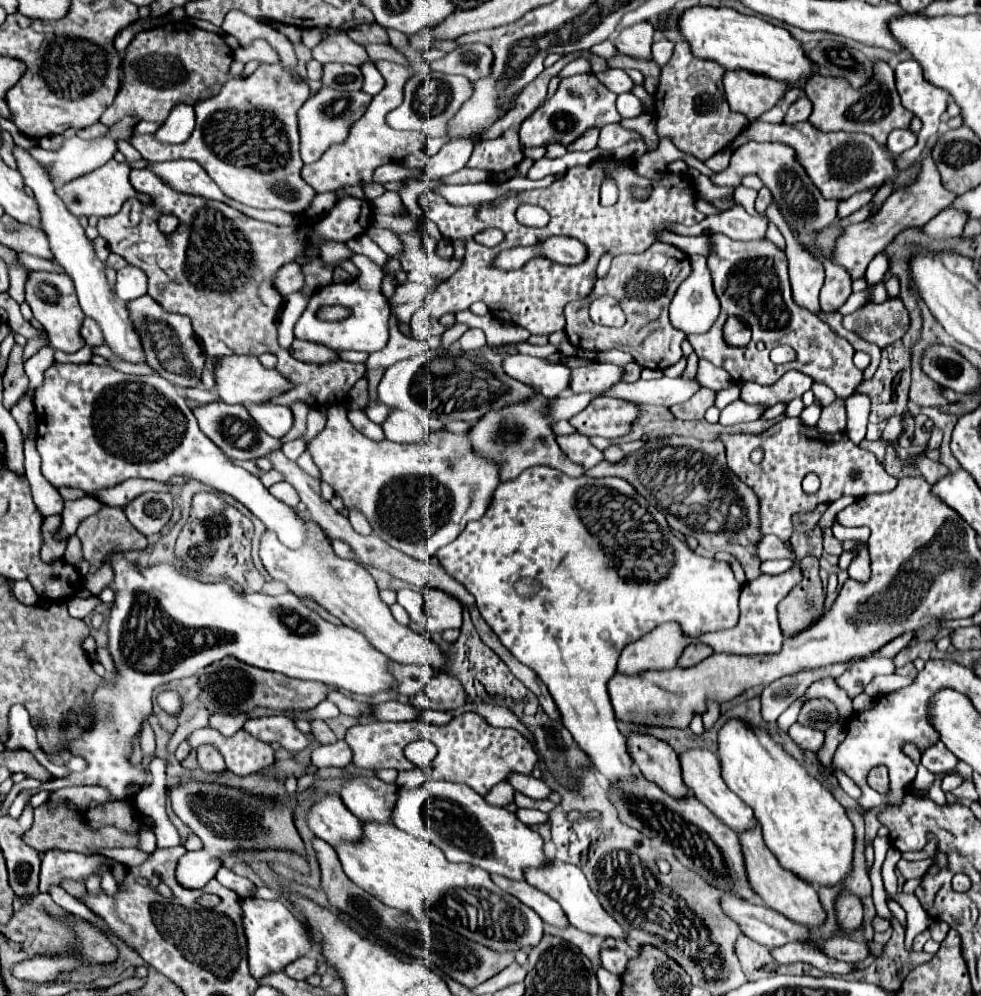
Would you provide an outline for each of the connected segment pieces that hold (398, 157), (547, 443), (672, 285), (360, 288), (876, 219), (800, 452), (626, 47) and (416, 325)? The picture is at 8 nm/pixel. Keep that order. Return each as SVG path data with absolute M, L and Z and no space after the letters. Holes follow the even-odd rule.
M378 60L376 68L386 80L384 90L374 96L364 116L352 124L350 134L344 142L332 144L332 148L328 148L328 152L324 152L324 156L318 162L302 168L302 178L316 192L334 192L344 186L366 186L372 182L372 174L378 166L402 162L408 154L414 154L426 142L426 136L422 132L402 132L386 124L386 114L402 104L402 88L406 80L414 76L414 68L410 64L396 64L390 60Z
M566 394L560 396L552 408L550 408L550 416L544 416L544 406L532 406L530 402L524 404L510 404L504 406L500 412L488 412L484 414L484 418L472 426L472 430L468 432L468 436L472 438L472 444L478 452L484 452L484 456L496 460L502 464L502 472L500 472L500 480L512 480L516 478L524 468L530 466L550 466L556 470L562 470L564 474L578 478L582 476L586 470L568 460L568 456L564 456L564 452L560 450L560 446L556 444L556 436L550 430L550 424L562 418L572 418L576 416L580 410L584 410L590 402L594 400L592 394Z
M652 244L642 254L620 254L614 256L612 266L604 278L596 282L590 300L576 300L564 308L566 314L566 334L574 348L578 350L612 350L618 348L636 358L642 368L664 370L676 364L682 358L682 342L686 338L684 332L674 328L668 320L668 304L676 294L682 280L690 274L690 258L682 252L674 252L670 256L670 248L666 244ZM598 296L614 296L622 310L626 312L626 324L622 328L606 328L598 326L588 316L588 304Z
M362 260L364 268L364 284L358 282L360 275L344 284L328 284L312 294L304 314L298 318L294 326L294 336L300 340L324 344L332 350L360 350L360 352L376 352L386 346L388 342L388 318L390 318L390 306L386 304L386 296L382 294L382 276L378 274L378 266L372 261ZM340 304L348 306L352 310L352 316L342 322L322 322L316 318L316 310L320 306Z
M928 146L928 154L924 160L920 160L920 176L916 176L916 184L910 184L908 188L898 188L894 190L886 202L880 206L880 210L860 222L860 224L852 224L844 230L844 234L838 238L838 244L836 244L836 252L832 256L834 262L842 264L852 280L858 280L860 276L864 276L868 264L872 262L872 258L882 252L886 248L886 244L898 234L902 232L904 228L908 226L924 226L928 220L932 220L938 212L942 212L944 208L948 208L952 204L952 200L956 198L954 192L948 192L942 182L940 182L940 174L938 174L938 168L936 168L936 162L932 160L932 154L930 154L930 146Z
M782 418L772 436L722 436L728 456L728 468L736 476L740 476L760 498L760 518L762 518L762 534L774 534L780 540L790 540L792 536L792 514L802 514L812 510L816 504L826 504L830 500L838 500L842 496L866 496L876 492L890 492L896 488L896 478L892 478L876 456L850 440L834 440L820 442L814 436L820 436L816 426L806 426L800 418ZM752 446L764 450L762 462L754 464L750 460ZM814 472L822 480L822 486L816 494L806 494L802 490L802 478ZM858 472L858 478L852 474Z
M638 22L634 26L628 26L620 32L618 40L614 40L618 52L632 56L632 58L642 58L642 60L652 60L652 36L654 28L650 22Z
M426 304L422 308L418 308L410 320L410 330L412 330L412 338L420 340L420 342L428 342L430 336L434 334L442 334L446 328L440 326L440 322L436 318L432 318L432 314L428 312Z

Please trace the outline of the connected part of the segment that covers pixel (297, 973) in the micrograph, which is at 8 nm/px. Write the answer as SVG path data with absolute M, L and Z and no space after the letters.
M308 956L298 958L298 960L294 960L292 964L288 964L288 966L284 968L284 972L286 972L290 978L294 978L294 980L306 980L308 976L312 976L312 974L316 972L316 960L314 960L314 958L308 958Z

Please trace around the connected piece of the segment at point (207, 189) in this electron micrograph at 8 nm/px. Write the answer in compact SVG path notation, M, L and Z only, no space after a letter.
M172 160L172 162L150 162L150 170L154 170L160 178L164 178L174 190L184 194L198 194L210 200L220 200L232 208L236 208L236 200L228 198L216 182L206 174L206 170L194 160Z

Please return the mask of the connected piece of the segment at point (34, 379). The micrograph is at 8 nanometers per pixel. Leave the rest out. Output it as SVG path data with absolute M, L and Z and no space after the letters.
M48 346L48 348L42 348L38 354L34 354L26 364L26 374L30 378L30 390L28 390L28 398L34 400L34 392L36 388L40 386L40 382L44 382L44 372L52 366L54 362L54 350Z

